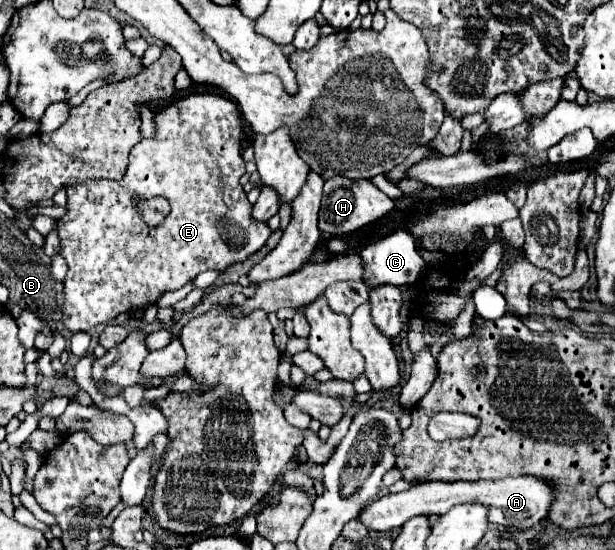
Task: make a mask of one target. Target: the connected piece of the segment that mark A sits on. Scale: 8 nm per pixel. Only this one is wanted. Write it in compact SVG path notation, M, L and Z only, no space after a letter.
M508 477L508 479L480 479L480 481L426 481L420 483L404 493L396 495L384 495L370 503L362 513L360 521L366 525L370 531L392 531L394 527L404 525L410 517L414 515L444 515L452 505L458 503L484 503L490 505L490 521L508 525L508 527L518 527L518 529L528 529L540 519L548 515L548 509L554 501L554 485L532 477Z

